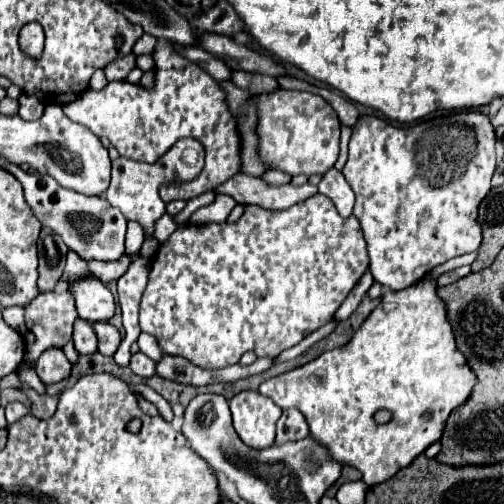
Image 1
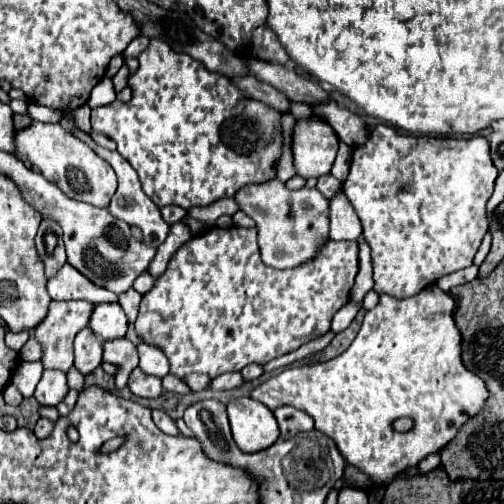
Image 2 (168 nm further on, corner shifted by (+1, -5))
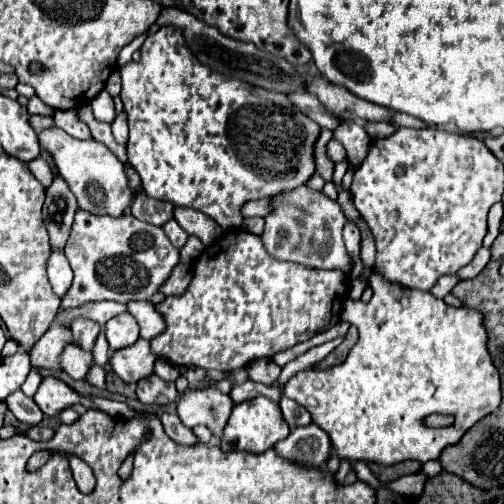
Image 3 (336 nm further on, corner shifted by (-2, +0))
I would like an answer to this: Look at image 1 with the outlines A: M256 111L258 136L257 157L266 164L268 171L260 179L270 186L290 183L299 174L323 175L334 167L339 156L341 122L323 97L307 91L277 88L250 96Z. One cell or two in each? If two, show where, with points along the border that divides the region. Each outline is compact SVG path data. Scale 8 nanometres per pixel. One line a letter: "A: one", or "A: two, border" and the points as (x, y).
A: two, border (269, 170), (278, 169), (292, 176)

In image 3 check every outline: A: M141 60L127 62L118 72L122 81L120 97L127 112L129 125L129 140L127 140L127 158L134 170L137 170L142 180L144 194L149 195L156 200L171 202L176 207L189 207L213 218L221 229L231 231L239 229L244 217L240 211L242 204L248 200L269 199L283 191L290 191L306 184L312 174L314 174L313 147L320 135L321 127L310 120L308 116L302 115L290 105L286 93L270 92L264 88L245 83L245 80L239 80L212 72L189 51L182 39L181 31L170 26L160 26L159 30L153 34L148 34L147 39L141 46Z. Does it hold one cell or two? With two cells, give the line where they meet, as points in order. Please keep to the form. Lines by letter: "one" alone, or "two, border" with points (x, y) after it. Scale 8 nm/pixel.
A: one

